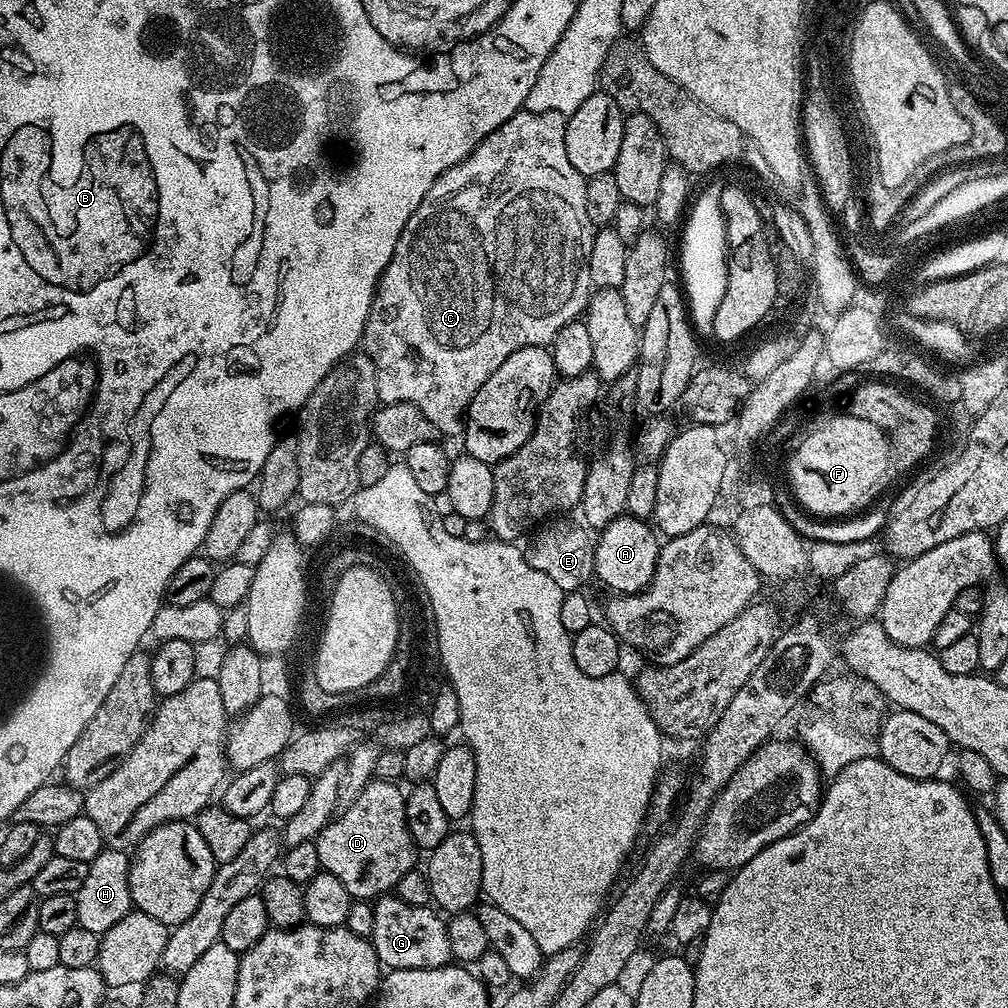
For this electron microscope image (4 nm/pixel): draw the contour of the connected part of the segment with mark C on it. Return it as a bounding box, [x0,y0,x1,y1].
[363,110,594,437]

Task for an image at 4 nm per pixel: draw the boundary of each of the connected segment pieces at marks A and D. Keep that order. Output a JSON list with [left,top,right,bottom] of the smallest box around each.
[[594,515,661,594],[316,778,418,901]]

